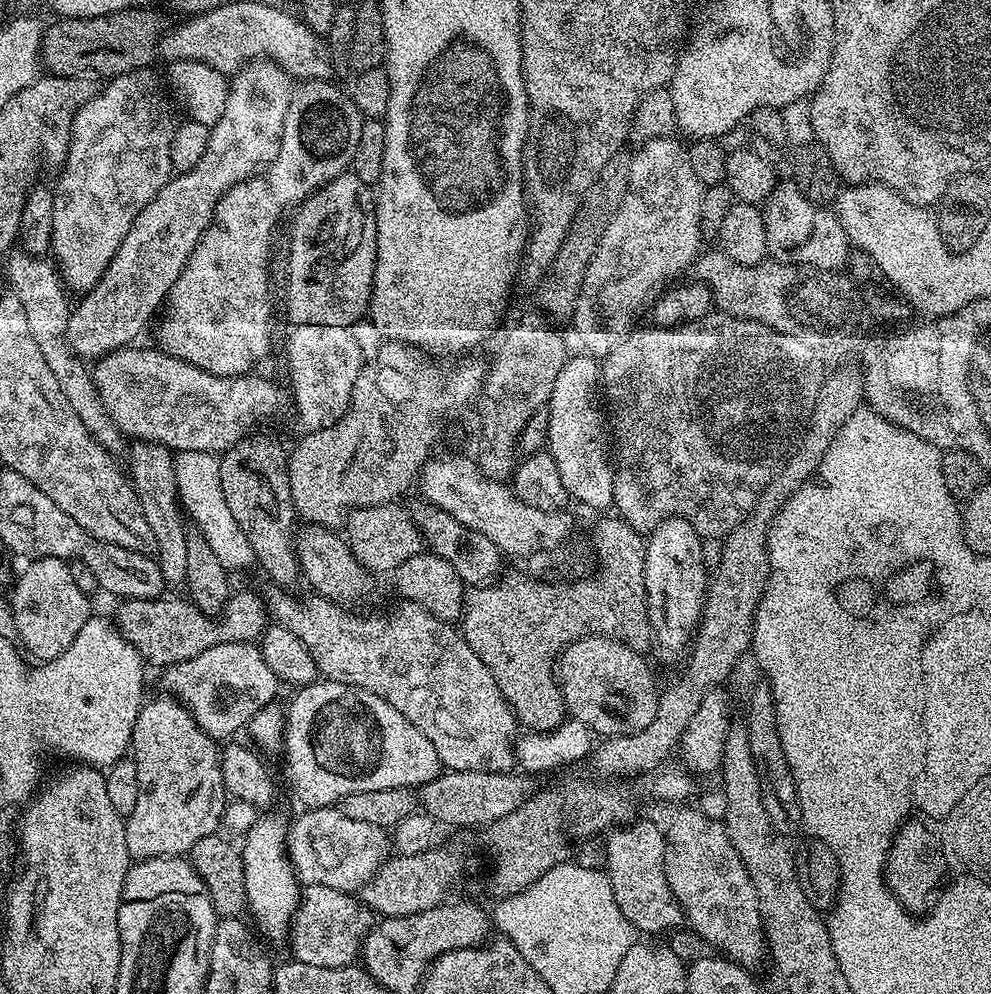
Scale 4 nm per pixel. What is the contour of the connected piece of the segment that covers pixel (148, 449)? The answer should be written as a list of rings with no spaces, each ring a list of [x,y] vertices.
[[[136,442],[132,448],[132,472],[130,468],[130,481],[136,489],[136,497],[140,499],[142,514],[146,514],[146,522],[150,525],[150,531],[154,534],[156,550],[155,559],[162,570],[162,578],[165,585],[183,585],[188,578],[188,563],[186,562],[186,516],[182,511],[180,497],[177,495],[175,478],[176,461],[172,449],[165,448],[162,444],[151,442]]]

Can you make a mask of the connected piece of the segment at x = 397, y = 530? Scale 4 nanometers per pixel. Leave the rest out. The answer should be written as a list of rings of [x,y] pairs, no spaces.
[[[393,502],[369,508],[353,508],[346,517],[346,539],[350,550],[360,565],[373,574],[395,573],[396,568],[406,562],[406,558],[414,558],[425,547],[424,537],[412,520],[411,511],[398,505]]]

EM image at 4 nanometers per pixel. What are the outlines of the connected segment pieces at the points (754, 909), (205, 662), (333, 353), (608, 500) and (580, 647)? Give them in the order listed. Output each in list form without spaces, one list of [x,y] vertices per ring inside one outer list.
[[[684,806],[680,813],[666,824],[664,837],[664,861],[666,862],[666,882],[670,882],[670,890],[680,903],[684,912],[687,927],[692,927],[706,943],[709,949],[719,955],[741,964],[743,968],[755,969],[755,964],[766,956],[766,941],[764,939],[764,917],[760,915],[758,894],[754,890],[754,882],[750,882],[750,874],[738,858],[738,850],[728,837],[728,829],[719,819],[707,816],[696,808]]]
[[[252,642],[210,646],[210,650],[202,650],[198,658],[167,665],[163,672],[163,691],[179,700],[202,731],[217,742],[235,737],[232,735],[239,728],[240,731],[247,729],[254,714],[277,699],[278,681],[274,670],[266,666],[266,658],[262,658],[259,647]]]
[[[298,324],[291,330],[293,332],[288,336],[288,372],[292,375],[292,396],[296,399],[301,429],[316,432],[338,422],[346,414],[352,397],[352,387],[362,367],[362,357],[350,328]]]
[[[587,354],[579,355],[569,355],[548,399],[546,411],[550,414],[550,430],[547,451],[551,452],[554,462],[558,462],[558,474],[562,474],[569,497],[592,510],[604,510],[613,505],[616,474],[610,459],[610,436],[606,431],[602,400],[596,397],[596,388],[598,392],[602,384],[600,364]]]
[[[587,636],[581,640],[576,640],[569,644],[558,657],[558,679],[560,681],[560,692],[564,696],[564,706],[567,715],[571,719],[587,724],[592,729],[597,737],[607,738],[610,736],[629,736],[635,732],[646,730],[646,726],[650,726],[650,722],[654,722],[654,714],[658,714],[660,709],[661,693],[656,692],[656,680],[652,677],[652,672],[648,669],[648,664],[644,661],[645,657],[641,653],[634,651],[630,646],[626,646],[617,640],[610,640],[607,636]]]

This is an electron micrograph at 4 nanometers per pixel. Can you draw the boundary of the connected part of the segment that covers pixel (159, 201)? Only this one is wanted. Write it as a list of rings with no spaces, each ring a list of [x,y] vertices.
[[[251,60],[244,68],[239,68],[231,77],[226,98],[226,110],[222,110],[222,118],[208,133],[206,154],[198,161],[198,166],[189,172],[173,175],[162,190],[134,218],[134,226],[122,238],[122,246],[114,254],[110,266],[102,274],[102,278],[93,288],[83,293],[80,305],[71,309],[69,318],[68,340],[72,351],[88,362],[95,362],[100,357],[116,348],[127,348],[132,340],[148,324],[152,315],[165,303],[168,291],[174,286],[178,274],[186,266],[194,246],[202,238],[204,231],[212,225],[212,215],[218,203],[226,193],[238,182],[249,180],[272,163],[280,149],[280,139],[284,133],[284,123],[294,108],[294,80],[282,66],[272,60]]]

